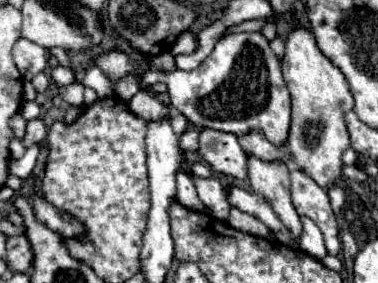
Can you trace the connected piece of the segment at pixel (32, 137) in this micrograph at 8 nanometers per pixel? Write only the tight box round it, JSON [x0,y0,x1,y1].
[23,119,47,147]

